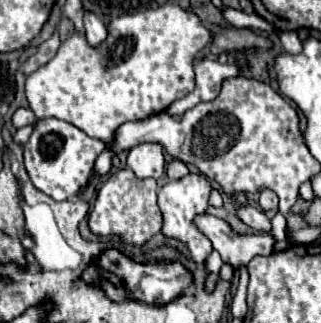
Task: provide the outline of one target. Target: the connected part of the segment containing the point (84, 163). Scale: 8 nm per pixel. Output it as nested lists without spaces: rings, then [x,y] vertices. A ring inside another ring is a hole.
[[[46,118],[36,124],[30,140],[24,144],[24,166],[32,184],[60,202],[80,194],[80,190],[90,184],[94,176],[94,162],[104,150],[106,144],[102,140],[86,136],[68,122]]]

